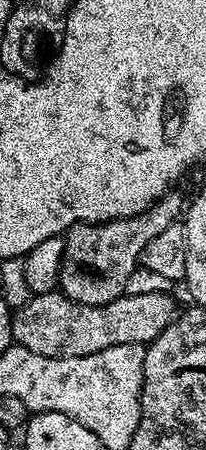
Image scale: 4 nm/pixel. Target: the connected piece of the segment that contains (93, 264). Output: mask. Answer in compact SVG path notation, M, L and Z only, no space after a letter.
M170 193L159 203L153 204L148 211L132 219L113 219L110 223L76 223L70 227L63 236L65 242L65 260L59 266L59 290L62 295L67 296L77 304L87 305L88 307L105 307L109 303L114 303L126 294L129 282L133 279L137 267L142 262L142 255L147 245L163 233L168 226L182 214L183 203L176 193Z

